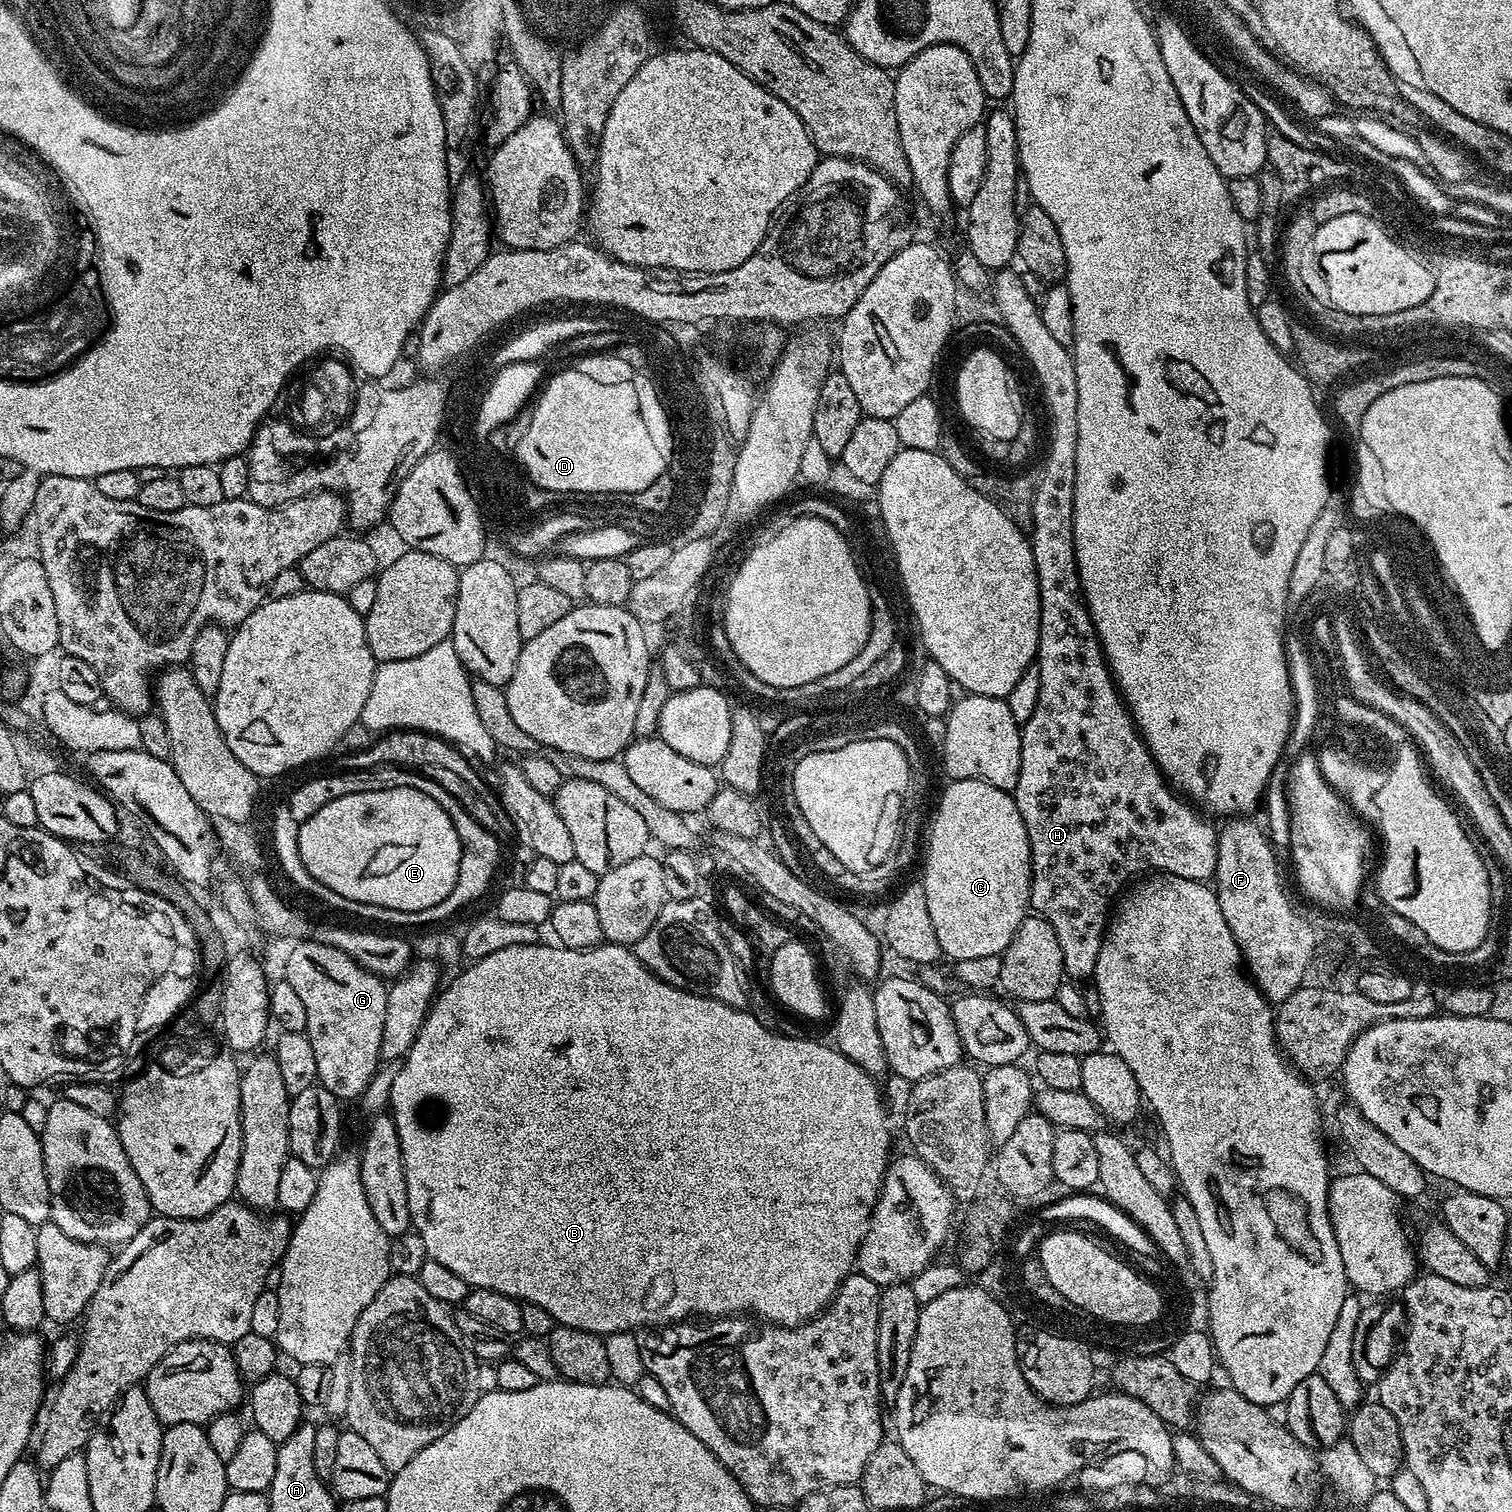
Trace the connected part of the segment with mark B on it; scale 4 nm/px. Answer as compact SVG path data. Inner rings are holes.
M552 942L506 946L502 950L494 950L494 954L486 954L486 958L472 960L469 965L448 989L445 987L433 1000L432 1011L425 1018L422 1030L418 1030L414 1046L410 1046L408 1055L403 1057L404 1065L394 1077L388 1095L388 1104L396 1127L401 1130L412 1128L410 1171L406 1178L406 1192L410 1202L412 1228L420 1235L420 1240L428 1251L425 1252L427 1259L442 1262L442 1266L446 1266L446 1270L452 1271L453 1274L458 1274L458 1278L462 1278L462 1282L466 1282L469 1289L485 1288L506 1292L515 1300L542 1306L546 1314L556 1317L557 1325L593 1332L595 1336L601 1338L615 1332L644 1330L649 1326L667 1326L673 1322L687 1321L689 1318L728 1318L733 1314L761 1316L756 1318L769 1325L795 1328L797 1324L806 1324L816 1319L836 1299L836 1292L840 1289L842 1281L853 1275L856 1251L860 1249L860 1243L868 1229L876 1199L880 1197L884 1171L888 1169L890 1163L888 1151L892 1148L892 1132L888 1129L888 1116L880 1105L877 1081L872 1076L841 1054L831 1043L819 1044L816 1040L803 1040L800 1036L783 1036L780 1032L771 1032L758 1017L751 1016L744 1008L731 1008L717 1000L683 992L662 982L662 978L655 976L636 957L635 951L629 950L623 944L605 942L597 948L586 950L561 948Z

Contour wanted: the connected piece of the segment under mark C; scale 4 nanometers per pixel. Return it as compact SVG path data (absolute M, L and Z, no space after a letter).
M953 780L952 785L947 787L942 800L939 803L940 815L936 819L936 827L933 832L931 856L928 858L928 875L927 875L927 887L926 890L926 906L930 906L930 919L934 922L934 931L938 933L938 946L941 953L945 957L949 956L952 962L957 960L969 960L970 958L986 958L987 956L1000 956L1006 950L1006 946L1010 946L1010 942L1014 938L1014 934L1018 930L1018 926L1022 926L1025 916L1030 912L1030 890L1032 889L1032 855L1030 854L1030 842L1028 841L1028 835L1026 834L1026 826L1022 822L1022 814L1018 814L1018 806L1016 805L1016 798L1013 793L1003 792L998 790L998 786L990 786L990 782L982 782L981 780Z

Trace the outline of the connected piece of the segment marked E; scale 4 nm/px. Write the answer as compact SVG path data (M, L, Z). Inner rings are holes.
M378 788L334 798L303 821L298 850L310 875L347 900L393 910L438 906L454 890L460 865L460 839L454 822L422 790Z

